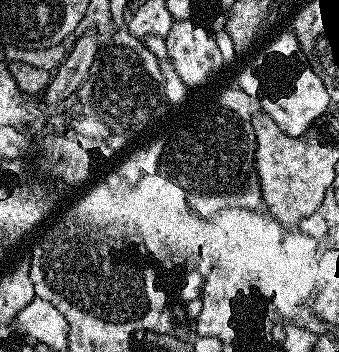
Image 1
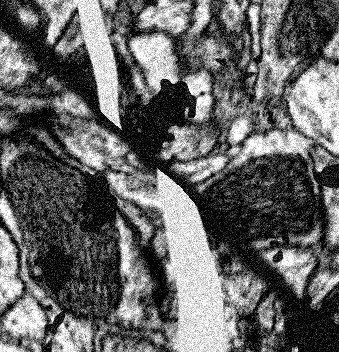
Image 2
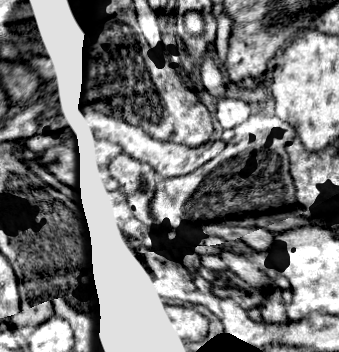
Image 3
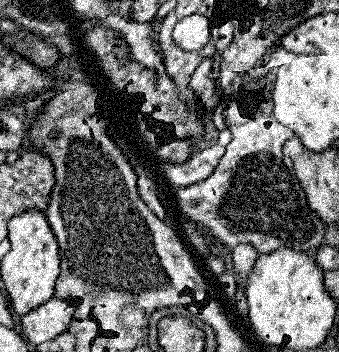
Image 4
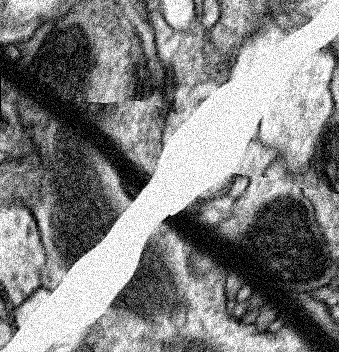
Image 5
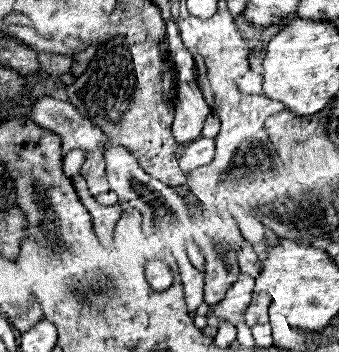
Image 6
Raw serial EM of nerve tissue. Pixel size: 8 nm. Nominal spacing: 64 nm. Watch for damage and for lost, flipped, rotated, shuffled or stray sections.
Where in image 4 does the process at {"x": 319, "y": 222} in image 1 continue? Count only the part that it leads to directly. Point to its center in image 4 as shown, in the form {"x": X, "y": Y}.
{"x": 329, "y": 259}

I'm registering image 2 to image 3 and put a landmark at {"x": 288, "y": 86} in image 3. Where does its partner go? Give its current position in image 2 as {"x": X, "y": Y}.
{"x": 301, "y": 97}

